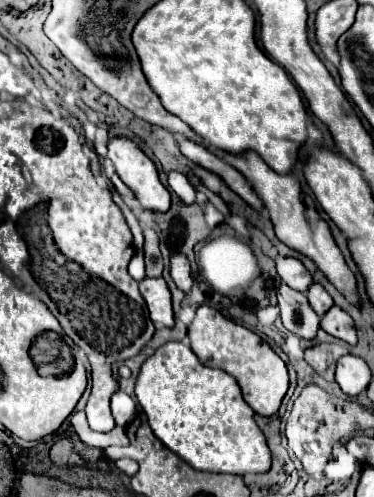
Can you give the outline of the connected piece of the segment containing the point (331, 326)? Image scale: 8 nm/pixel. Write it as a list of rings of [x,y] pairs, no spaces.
[[[334,305],[334,307],[322,317],[320,327],[322,327],[328,335],[332,335],[332,337],[336,337],[336,339],[340,339],[340,341],[344,341],[344,343],[348,343],[348,345],[356,345],[356,329],[354,329],[354,323],[352,323],[350,315],[344,313],[340,307]]]

